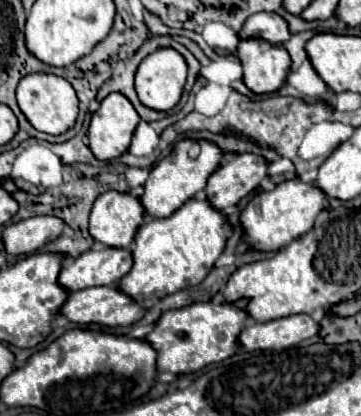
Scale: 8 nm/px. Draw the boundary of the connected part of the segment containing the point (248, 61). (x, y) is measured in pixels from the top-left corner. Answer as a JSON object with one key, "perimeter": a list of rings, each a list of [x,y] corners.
{"perimeter":[[[260,37],[242,39],[238,45],[238,57],[244,67],[244,83],[254,93],[278,91],[290,69],[290,55],[284,45],[268,45]]]}

